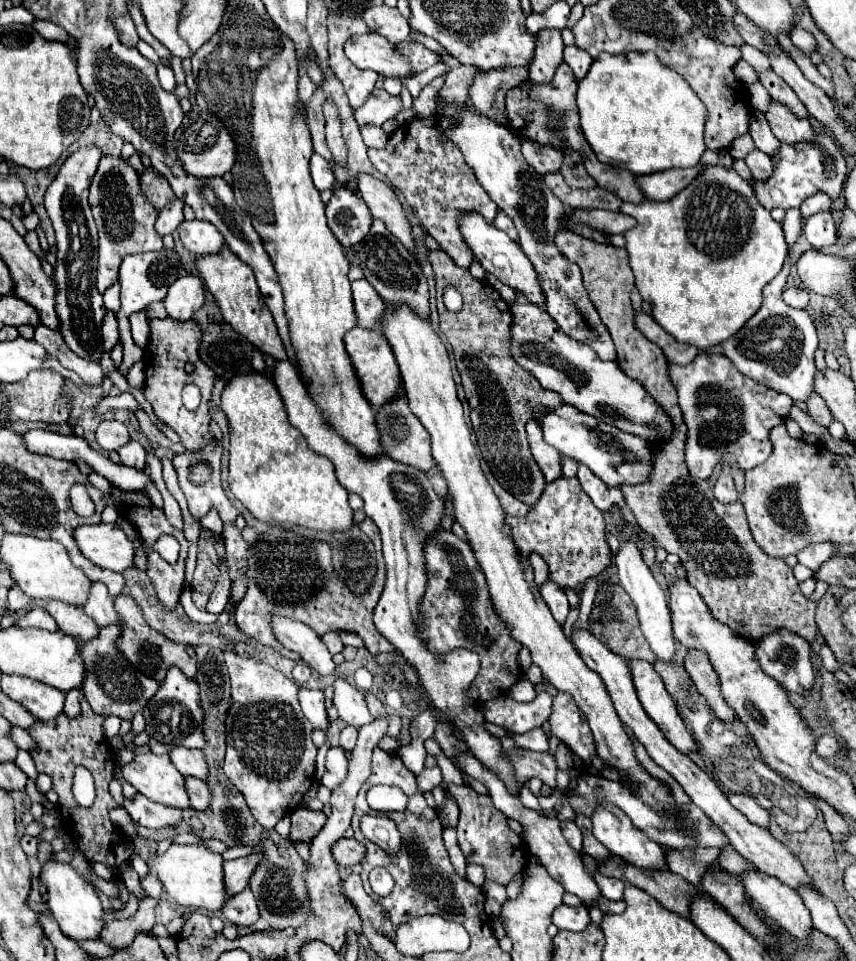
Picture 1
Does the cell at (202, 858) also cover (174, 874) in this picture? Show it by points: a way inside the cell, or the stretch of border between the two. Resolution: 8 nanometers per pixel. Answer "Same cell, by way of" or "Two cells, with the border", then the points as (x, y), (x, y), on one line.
Same cell, by way of (188, 868)

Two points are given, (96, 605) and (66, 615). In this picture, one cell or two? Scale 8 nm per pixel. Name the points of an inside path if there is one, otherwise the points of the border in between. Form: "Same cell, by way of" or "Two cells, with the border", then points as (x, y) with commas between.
Two cells, with the border (80, 606), (80, 608), (89, 617), (91, 617), (91, 619), (93, 619), (93, 621), (95, 621), (95, 623), (97, 623), (97, 625), (100, 628)

